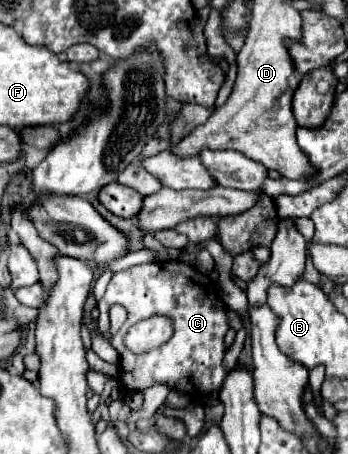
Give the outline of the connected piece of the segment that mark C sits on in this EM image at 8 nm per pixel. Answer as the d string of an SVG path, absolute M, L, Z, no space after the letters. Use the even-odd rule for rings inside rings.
M179 260L171 262L147 262L137 264L127 270L115 272L111 278L105 296L99 302L99 332L109 336L109 344L119 352L121 376L119 384L123 394L143 392L153 384L165 384L171 390L179 392L197 392L209 394L223 386L223 380L231 370L223 366L223 356L227 352L225 334L229 330L227 312L229 308L221 300L215 282L201 274L195 266L189 266ZM112 304L123 304L129 312L127 322L115 332L109 332L109 311ZM167 316L173 322L173 336L155 350L145 354L133 354L125 348L123 338L127 330L145 318Z

